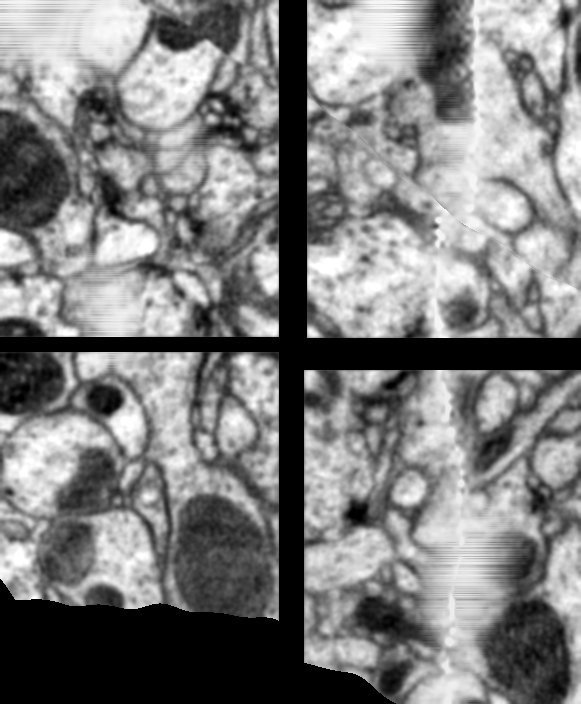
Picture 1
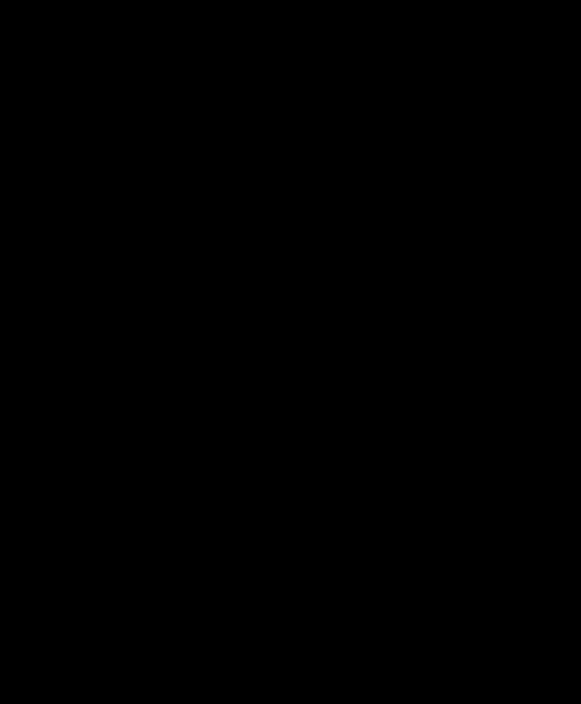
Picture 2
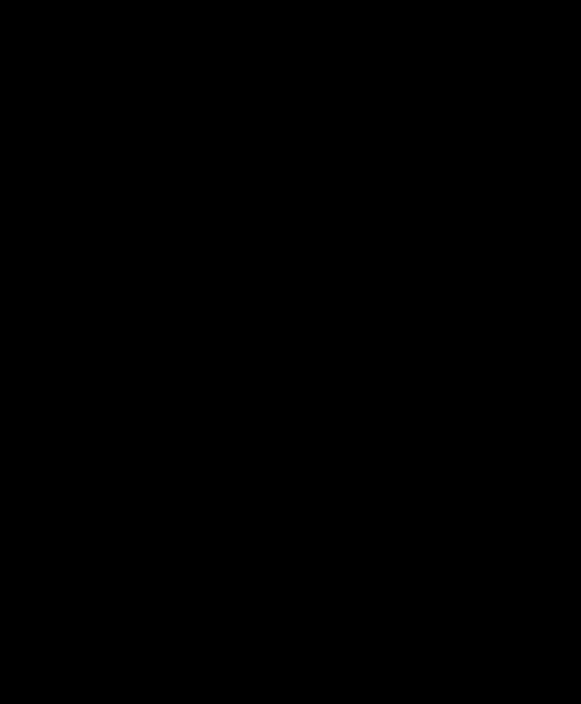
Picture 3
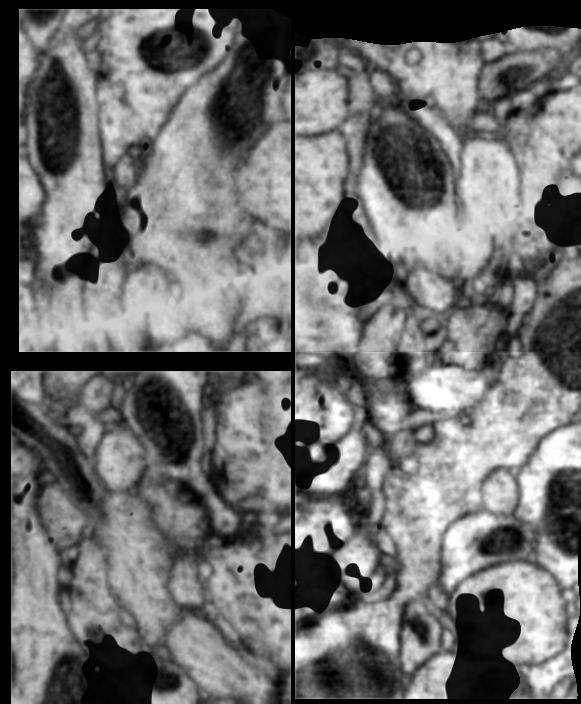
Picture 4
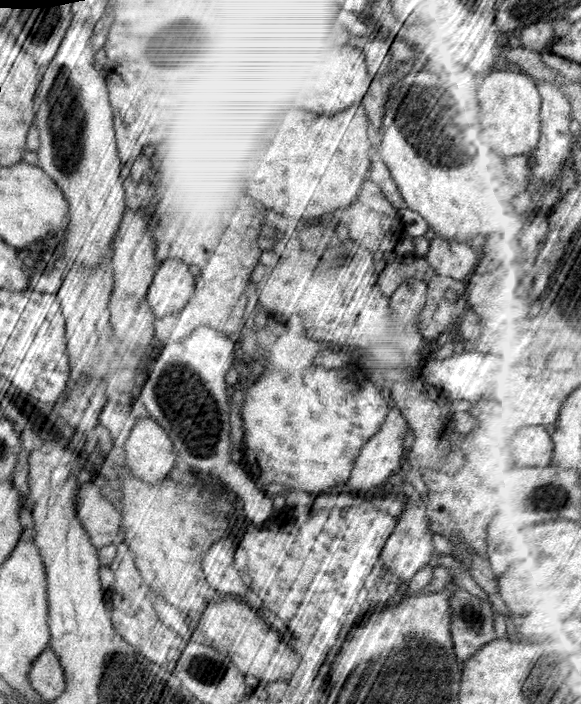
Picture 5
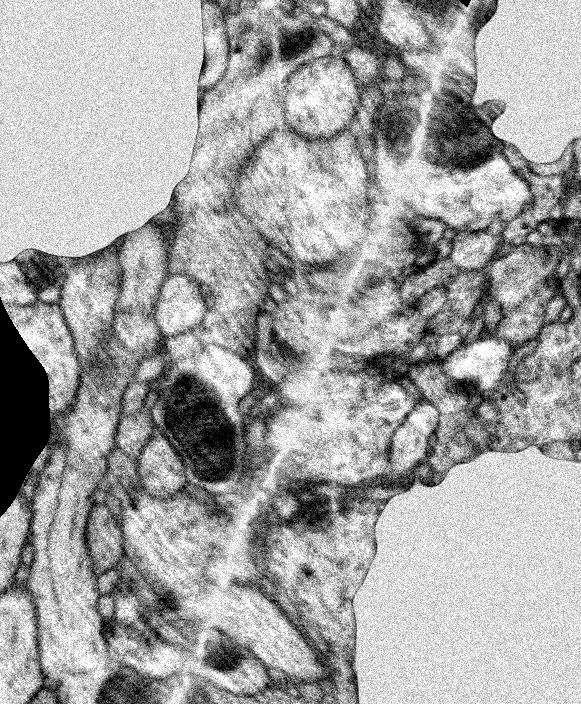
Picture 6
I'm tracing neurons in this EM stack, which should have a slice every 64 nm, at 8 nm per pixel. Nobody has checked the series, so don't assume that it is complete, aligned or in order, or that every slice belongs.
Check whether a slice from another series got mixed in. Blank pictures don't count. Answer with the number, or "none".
none

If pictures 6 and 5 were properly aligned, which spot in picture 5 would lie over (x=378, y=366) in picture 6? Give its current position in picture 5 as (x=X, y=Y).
(x=353, y=362)

